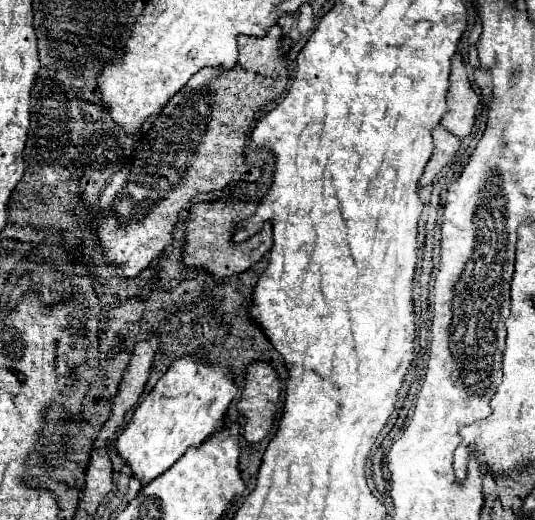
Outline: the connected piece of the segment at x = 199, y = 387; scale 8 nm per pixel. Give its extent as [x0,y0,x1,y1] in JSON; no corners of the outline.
[116,352,238,486]

